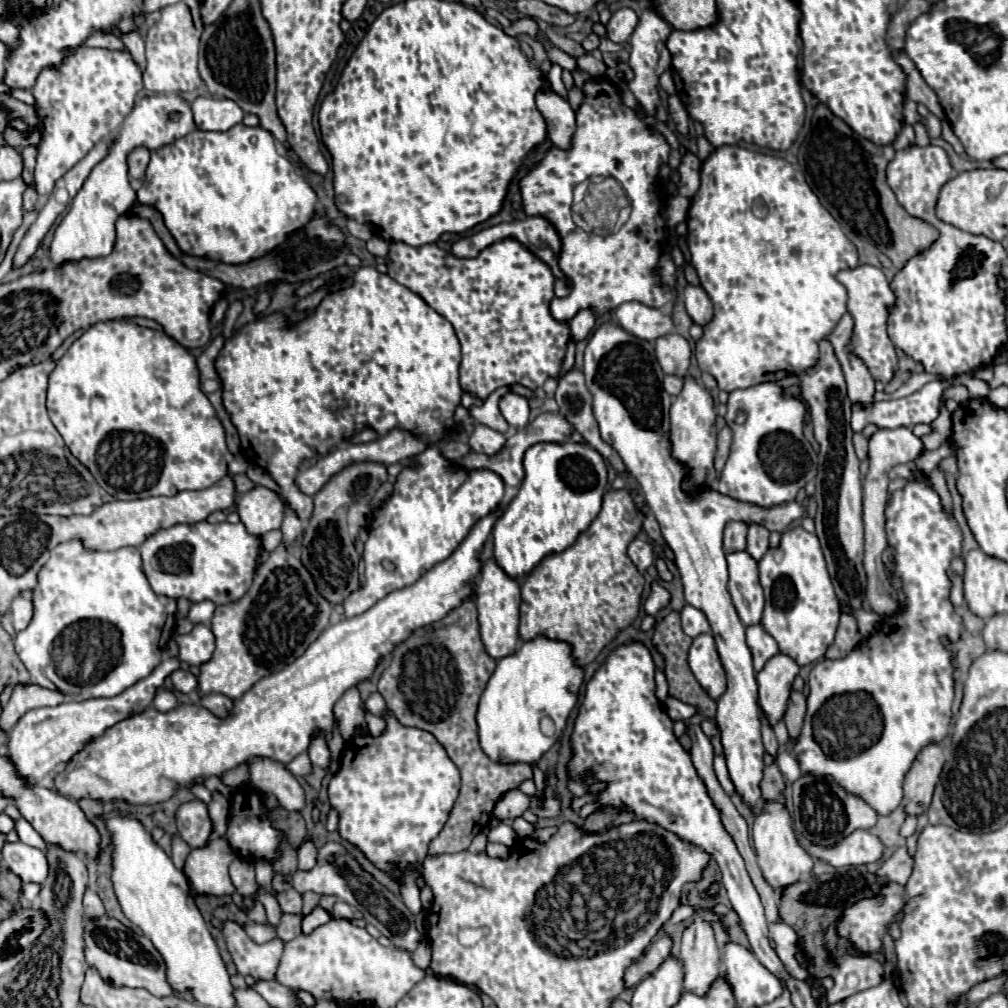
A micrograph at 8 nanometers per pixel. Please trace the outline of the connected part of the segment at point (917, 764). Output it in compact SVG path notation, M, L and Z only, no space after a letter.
M928 744L918 752L910 772L904 778L906 812L910 816L928 810L942 766L944 766L944 752L940 744Z

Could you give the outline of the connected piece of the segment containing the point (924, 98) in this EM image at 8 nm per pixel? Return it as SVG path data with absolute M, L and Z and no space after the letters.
M900 50L896 54L896 62L902 66L902 70L908 74L908 84L906 84L906 96L910 100L918 100L922 104L926 104L926 108L936 114L940 120L944 118L944 112L940 108L938 96L932 92L932 88L928 88L928 84L924 82L924 78L920 76L920 70L912 64L912 60L904 54L904 50Z

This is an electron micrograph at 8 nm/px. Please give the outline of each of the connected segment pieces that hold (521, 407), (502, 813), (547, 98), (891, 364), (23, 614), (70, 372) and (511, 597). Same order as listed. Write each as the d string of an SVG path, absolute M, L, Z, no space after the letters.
M508 392L500 398L500 412L506 418L506 422L510 426L516 428L524 428L528 424L528 416L530 416L530 408L528 408L528 400L524 396L518 396L514 392Z
M514 788L512 792L506 792L498 802L496 802L496 808L494 808L494 816L498 818L498 820L504 820L504 818L516 818L516 816L522 816L522 812L524 810L528 810L528 806L530 806L530 798L522 792L522 790L518 790L518 788Z
M548 60L538 64L538 68L542 72L544 88L540 88L540 92L536 92L536 106L548 124L548 138L558 148L570 148L572 134L576 130L576 116L574 116L574 110L570 108L568 100L564 100L550 88L550 82L546 80L550 66L552 64Z
M860 264L856 268L848 268L844 272L838 272L836 278L848 290L848 312L854 318L854 336L852 336L854 352L856 352L856 356L860 356L864 360L864 364L872 372L874 380L880 380L886 384L894 376L894 368L898 364L894 344L890 342L890 338L886 334L888 312L896 300L894 292L890 290L890 284L888 284L884 272L876 266L870 266L870 264Z
M18 596L12 602L12 620L14 620L14 628L16 630L24 630L30 620L32 620L32 600Z
M108 320L90 326L56 362L50 374L46 408L70 452L118 500L204 490L228 474L224 428L210 400L200 390L196 358L160 330L142 328L128 320Z
M490 558L480 574L478 586L476 586L476 606L478 606L478 620L480 620L480 634L482 634L482 642L486 646L486 652L490 656L494 656L496 660L512 654L518 644L520 644L520 636L518 636L518 608L520 608L520 582L516 578L510 578L498 564L494 558Z

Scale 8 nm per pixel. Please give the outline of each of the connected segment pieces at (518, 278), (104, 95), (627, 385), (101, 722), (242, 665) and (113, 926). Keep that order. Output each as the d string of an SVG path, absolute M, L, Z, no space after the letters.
M518 240L490 244L476 260L460 260L436 244L414 248L392 242L388 258L388 276L418 294L454 326L462 344L460 384L464 392L474 392L484 400L500 386L518 382L536 390L548 378L558 378L570 328L550 314L548 304L554 298L550 268Z
M80 46L60 68L44 68L44 72L40 72L32 88L36 112L42 122L42 142L38 146L34 172L38 194L46 196L52 192L56 180L80 162L94 144L118 130L142 88L142 70L128 48L108 50Z
M604 322L588 338L588 346L584 350L584 374L586 386L594 396L594 416L600 426L602 440L620 454L628 472L640 484L646 504L654 512L666 544L676 554L676 566L684 582L686 602L700 608L712 626L716 648L728 676L728 688L718 698L716 714L724 760L736 794L750 810L756 810L760 800L760 780L764 776L764 744L760 736L760 708L756 704L758 686L756 672L752 668L752 654L744 638L744 624L740 624L726 588L728 570L722 548L722 530L732 520L744 520L746 524L756 522L768 530L784 532L792 520L800 520L804 516L804 508L798 502L784 502L776 508L760 508L756 504L744 504L722 496L716 490L700 490L694 498L682 492L680 484L688 468L676 462L670 454L668 410L672 398L662 386L664 372L654 356L654 342L640 340L630 332L624 332L618 324Z
M164 656L164 660L152 670L150 676L136 682L134 686L126 688L122 694L112 698L94 698L94 700L66 700L54 708L34 708L28 710L14 728L8 732L6 742L6 758L12 760L16 768L16 776L24 776L28 784L38 784L46 774L58 770L58 766L66 764L74 752L82 750L92 738L104 734L106 728L114 726L116 722L142 712L154 700L156 690L164 684L164 678L178 668L178 660Z
M280 544L256 570L254 584L242 600L216 606L212 616L216 650L212 658L200 666L198 696L226 694L228 698L238 700L260 678L278 672L302 656L308 644L328 626L330 610L332 604L316 592L314 580L300 558L284 552L284 544Z
M102 916L96 920L84 922L84 942L86 942L86 962L94 966L104 980L116 986L128 986L128 988L144 988L154 996L172 996L178 994L192 1002L192 992L176 992L166 978L164 958L156 952L154 944L142 936L134 934L130 928L126 928L122 922Z

